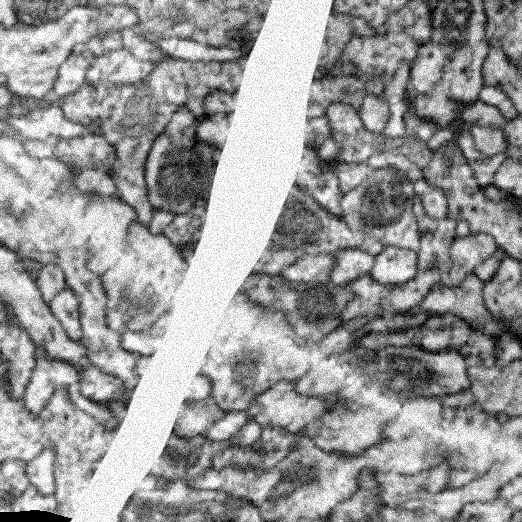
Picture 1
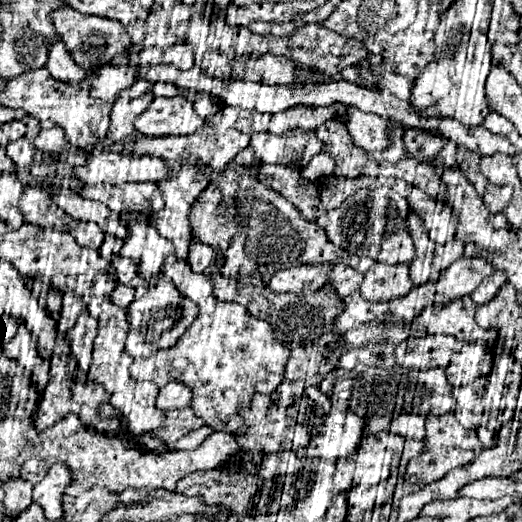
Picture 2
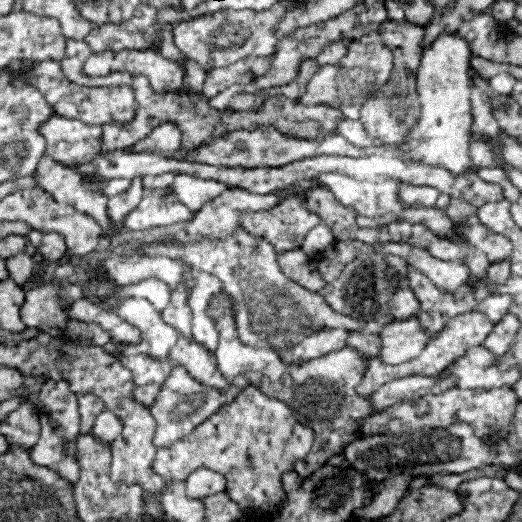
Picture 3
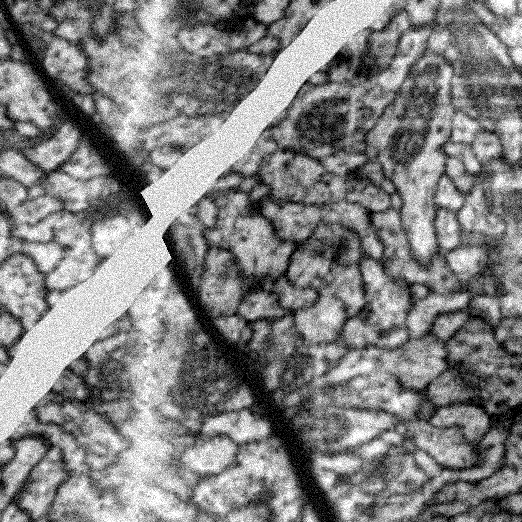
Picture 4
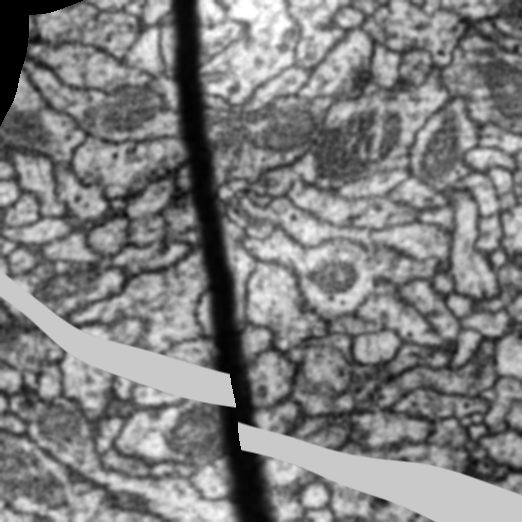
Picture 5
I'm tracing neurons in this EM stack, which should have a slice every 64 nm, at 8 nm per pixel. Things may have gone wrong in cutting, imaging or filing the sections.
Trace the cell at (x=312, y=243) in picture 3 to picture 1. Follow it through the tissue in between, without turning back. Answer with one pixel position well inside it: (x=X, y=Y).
(x=329, y=151)

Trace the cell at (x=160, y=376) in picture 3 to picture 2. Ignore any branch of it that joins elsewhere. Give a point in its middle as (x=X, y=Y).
(x=126, y=271)

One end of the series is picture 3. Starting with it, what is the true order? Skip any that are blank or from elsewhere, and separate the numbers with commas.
3, 2, 1, 4, 5

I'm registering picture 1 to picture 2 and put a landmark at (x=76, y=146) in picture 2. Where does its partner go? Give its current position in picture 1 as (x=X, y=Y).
(x=28, y=99)

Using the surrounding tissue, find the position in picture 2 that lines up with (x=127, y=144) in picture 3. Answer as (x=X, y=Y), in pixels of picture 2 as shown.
(x=144, y=45)

